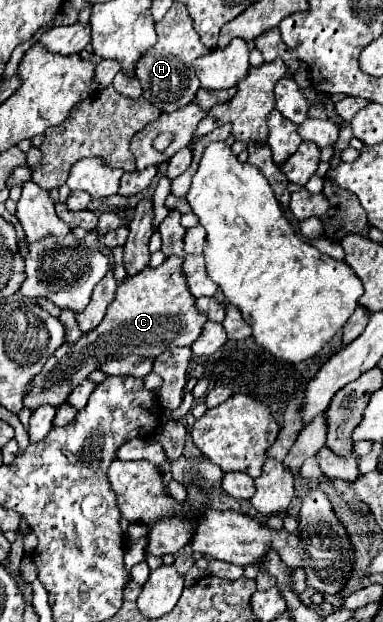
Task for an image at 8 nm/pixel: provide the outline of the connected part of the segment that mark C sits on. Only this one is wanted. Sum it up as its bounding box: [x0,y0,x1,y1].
[25,256,207,410]

